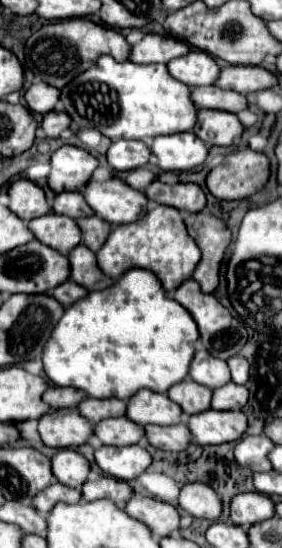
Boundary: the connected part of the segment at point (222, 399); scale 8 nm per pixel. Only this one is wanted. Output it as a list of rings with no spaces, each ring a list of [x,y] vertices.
[[[228,382],[212,392],[212,408],[216,410],[240,410],[248,402],[248,388]]]

